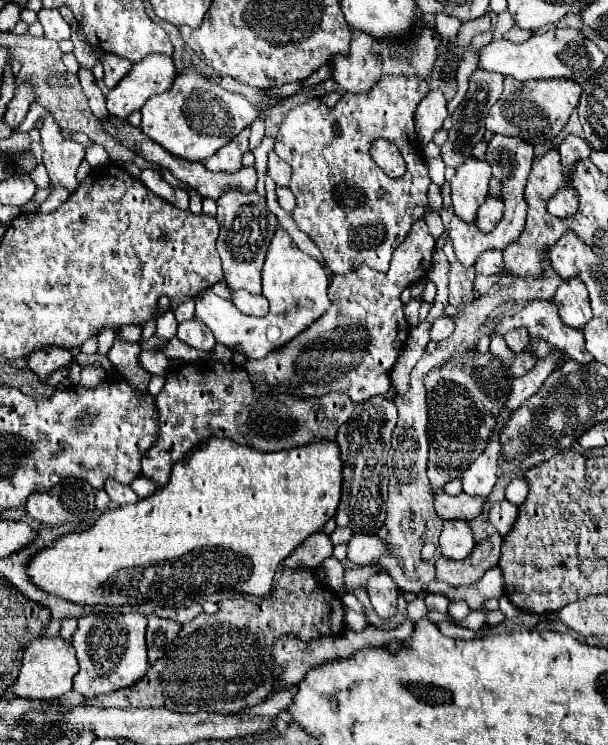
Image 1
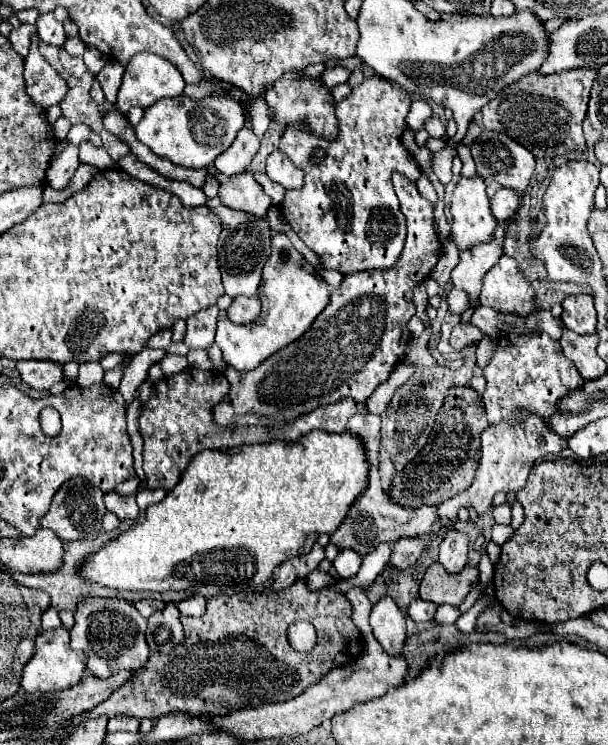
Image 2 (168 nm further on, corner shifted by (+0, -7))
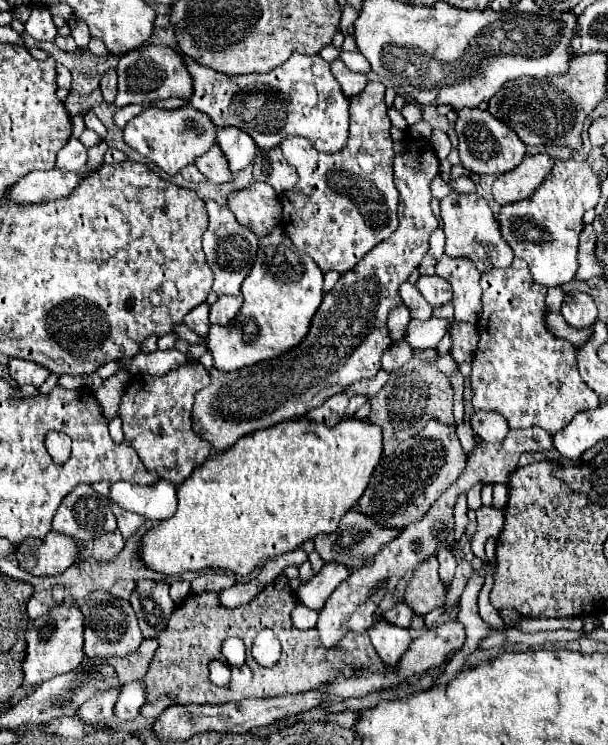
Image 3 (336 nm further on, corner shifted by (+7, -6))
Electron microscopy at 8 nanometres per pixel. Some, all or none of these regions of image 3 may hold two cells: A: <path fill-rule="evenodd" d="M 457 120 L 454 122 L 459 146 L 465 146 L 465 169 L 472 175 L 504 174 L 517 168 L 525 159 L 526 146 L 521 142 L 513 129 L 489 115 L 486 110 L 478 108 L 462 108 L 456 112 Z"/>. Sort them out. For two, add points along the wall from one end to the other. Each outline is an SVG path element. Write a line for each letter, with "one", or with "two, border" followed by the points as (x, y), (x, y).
A: one

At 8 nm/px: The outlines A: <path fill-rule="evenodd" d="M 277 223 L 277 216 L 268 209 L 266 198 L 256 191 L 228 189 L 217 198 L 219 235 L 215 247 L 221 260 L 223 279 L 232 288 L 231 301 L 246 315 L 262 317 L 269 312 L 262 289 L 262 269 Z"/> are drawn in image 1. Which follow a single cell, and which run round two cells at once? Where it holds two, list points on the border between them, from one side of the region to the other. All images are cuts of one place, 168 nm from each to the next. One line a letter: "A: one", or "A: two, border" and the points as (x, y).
A: two, border (232, 291), (235, 289), (246, 289), (251, 293), (262, 295)

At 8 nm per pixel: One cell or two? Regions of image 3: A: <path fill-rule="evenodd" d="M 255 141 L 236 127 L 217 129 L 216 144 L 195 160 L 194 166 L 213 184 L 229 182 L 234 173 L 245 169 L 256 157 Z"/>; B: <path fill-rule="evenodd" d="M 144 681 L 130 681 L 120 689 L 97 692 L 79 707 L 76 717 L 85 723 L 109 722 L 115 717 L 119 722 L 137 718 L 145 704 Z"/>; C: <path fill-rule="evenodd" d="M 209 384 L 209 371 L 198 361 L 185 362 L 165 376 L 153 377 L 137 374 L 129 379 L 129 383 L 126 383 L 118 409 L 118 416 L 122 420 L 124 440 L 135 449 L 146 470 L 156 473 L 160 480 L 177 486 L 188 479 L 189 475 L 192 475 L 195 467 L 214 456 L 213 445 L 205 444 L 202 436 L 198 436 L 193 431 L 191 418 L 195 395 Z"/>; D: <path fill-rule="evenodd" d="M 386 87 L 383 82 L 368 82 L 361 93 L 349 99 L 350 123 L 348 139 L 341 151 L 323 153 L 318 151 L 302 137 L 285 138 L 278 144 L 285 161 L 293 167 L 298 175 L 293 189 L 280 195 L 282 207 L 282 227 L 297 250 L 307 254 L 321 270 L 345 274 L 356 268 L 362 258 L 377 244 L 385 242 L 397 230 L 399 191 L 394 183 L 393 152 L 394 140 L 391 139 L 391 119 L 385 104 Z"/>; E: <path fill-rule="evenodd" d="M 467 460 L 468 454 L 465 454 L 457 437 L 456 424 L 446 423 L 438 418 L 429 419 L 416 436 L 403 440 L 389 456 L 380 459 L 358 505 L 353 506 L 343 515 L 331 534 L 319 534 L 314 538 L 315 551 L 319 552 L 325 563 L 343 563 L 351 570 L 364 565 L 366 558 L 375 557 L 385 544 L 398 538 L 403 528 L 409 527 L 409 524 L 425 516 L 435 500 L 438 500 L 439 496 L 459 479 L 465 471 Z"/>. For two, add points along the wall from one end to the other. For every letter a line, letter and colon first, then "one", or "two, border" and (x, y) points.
A: two, border (216, 142), (227, 162), (228, 170), (232, 174)
B: two, border (120, 689), (119, 695), (112, 707), (113, 716)
C: one
D: one
E: two, border (358, 505), (357, 508), (359, 510), (374, 518), (383, 526), (401, 529)

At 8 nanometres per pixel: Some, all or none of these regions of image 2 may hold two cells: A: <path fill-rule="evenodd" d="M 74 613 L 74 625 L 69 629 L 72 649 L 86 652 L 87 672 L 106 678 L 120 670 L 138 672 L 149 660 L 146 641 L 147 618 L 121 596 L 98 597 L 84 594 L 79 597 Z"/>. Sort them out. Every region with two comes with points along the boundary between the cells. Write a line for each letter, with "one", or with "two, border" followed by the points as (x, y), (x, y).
A: one

